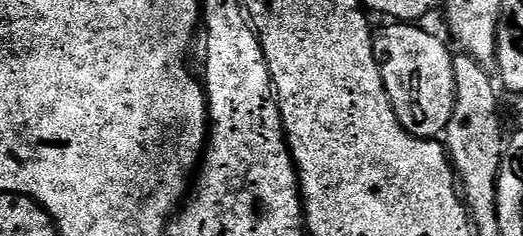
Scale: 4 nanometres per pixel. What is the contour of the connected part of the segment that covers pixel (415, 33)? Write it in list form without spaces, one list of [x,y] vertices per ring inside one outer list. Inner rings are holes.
[[[392,22],[377,29],[373,54],[381,68],[382,84],[397,120],[414,137],[437,139],[445,131],[455,109],[454,54],[434,34],[410,22]]]

